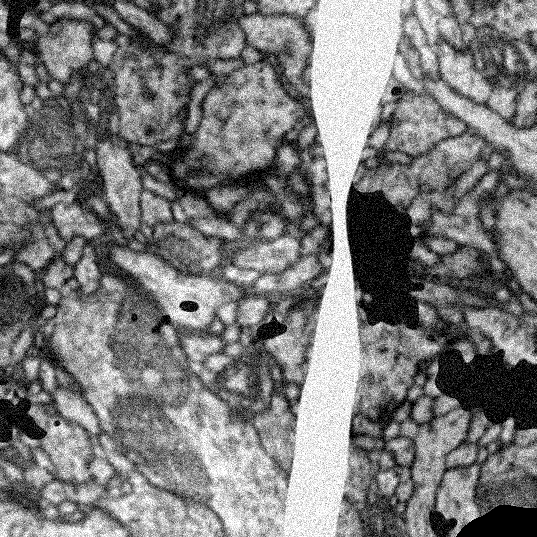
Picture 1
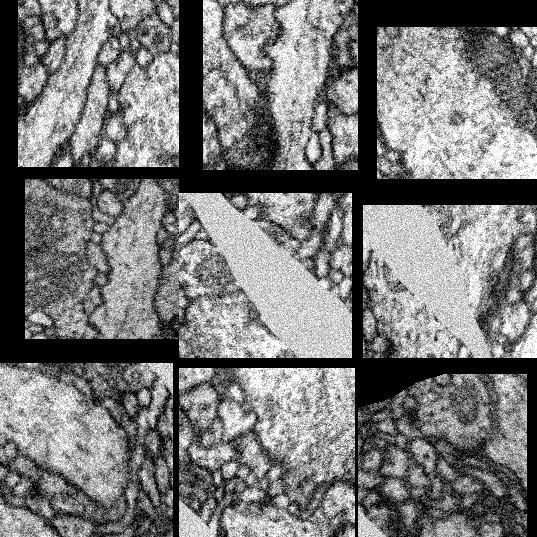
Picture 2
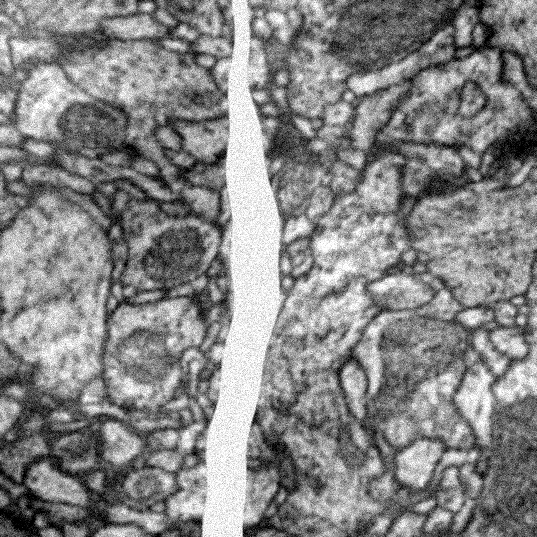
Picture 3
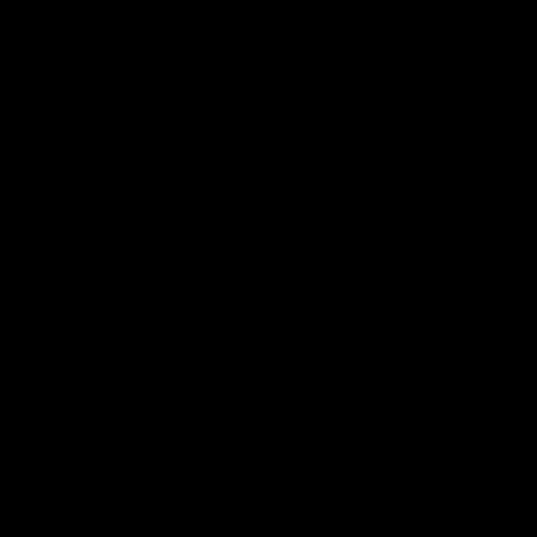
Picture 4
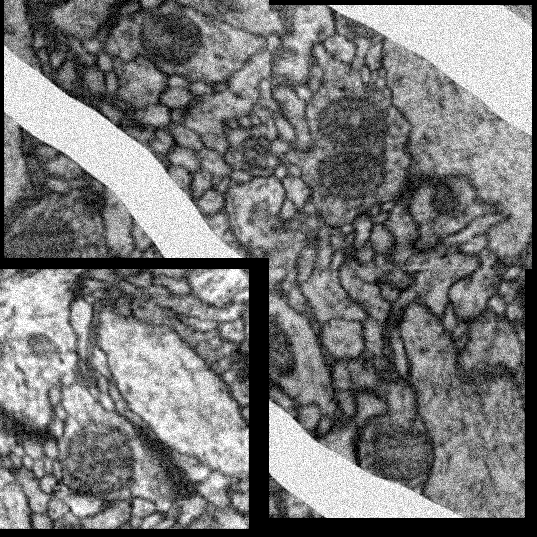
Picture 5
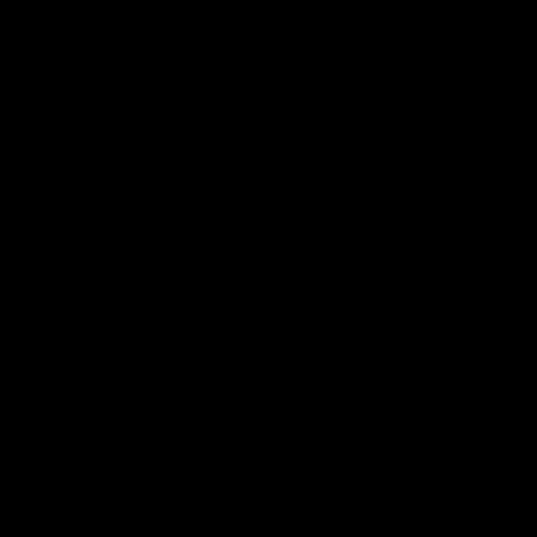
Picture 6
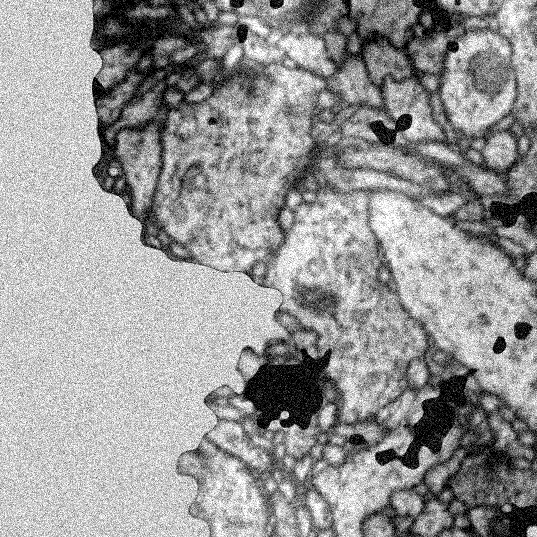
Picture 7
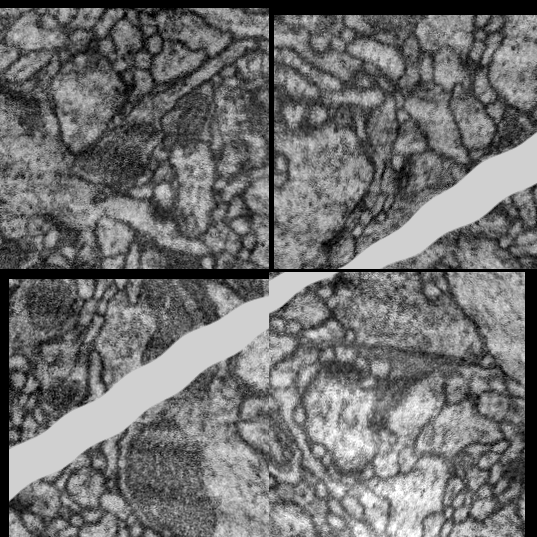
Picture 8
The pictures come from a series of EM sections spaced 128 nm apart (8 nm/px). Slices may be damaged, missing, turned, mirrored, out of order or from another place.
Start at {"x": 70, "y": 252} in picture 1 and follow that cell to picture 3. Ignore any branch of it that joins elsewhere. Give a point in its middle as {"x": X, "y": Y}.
{"x": 395, "y": 290}

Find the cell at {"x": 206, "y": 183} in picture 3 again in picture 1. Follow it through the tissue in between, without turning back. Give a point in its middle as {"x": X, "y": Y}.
{"x": 272, "y": 256}

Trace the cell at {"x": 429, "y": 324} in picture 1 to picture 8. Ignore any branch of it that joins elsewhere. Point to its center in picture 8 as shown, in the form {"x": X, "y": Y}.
{"x": 343, "y": 354}

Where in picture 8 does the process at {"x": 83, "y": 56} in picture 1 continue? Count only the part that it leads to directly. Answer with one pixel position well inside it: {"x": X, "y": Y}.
{"x": 176, "y": 61}

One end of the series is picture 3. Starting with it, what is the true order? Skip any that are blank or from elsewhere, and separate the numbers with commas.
3, 5, 2, 7, 8, 1

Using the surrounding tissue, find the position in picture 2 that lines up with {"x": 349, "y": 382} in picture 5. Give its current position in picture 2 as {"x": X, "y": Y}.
{"x": 327, "y": 62}

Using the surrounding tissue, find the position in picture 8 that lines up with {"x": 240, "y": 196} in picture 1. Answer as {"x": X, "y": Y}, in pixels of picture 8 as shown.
{"x": 311, "y": 243}

